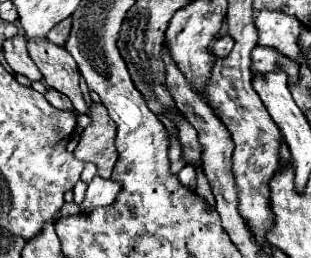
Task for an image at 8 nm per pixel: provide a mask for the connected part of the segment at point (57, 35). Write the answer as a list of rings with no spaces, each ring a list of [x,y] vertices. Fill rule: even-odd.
[[[66,18],[66,20],[60,22],[54,30],[50,30],[48,40],[54,42],[54,44],[58,44],[58,46],[64,46],[66,40],[68,40],[68,36],[70,36],[70,28],[72,28],[72,20]]]

